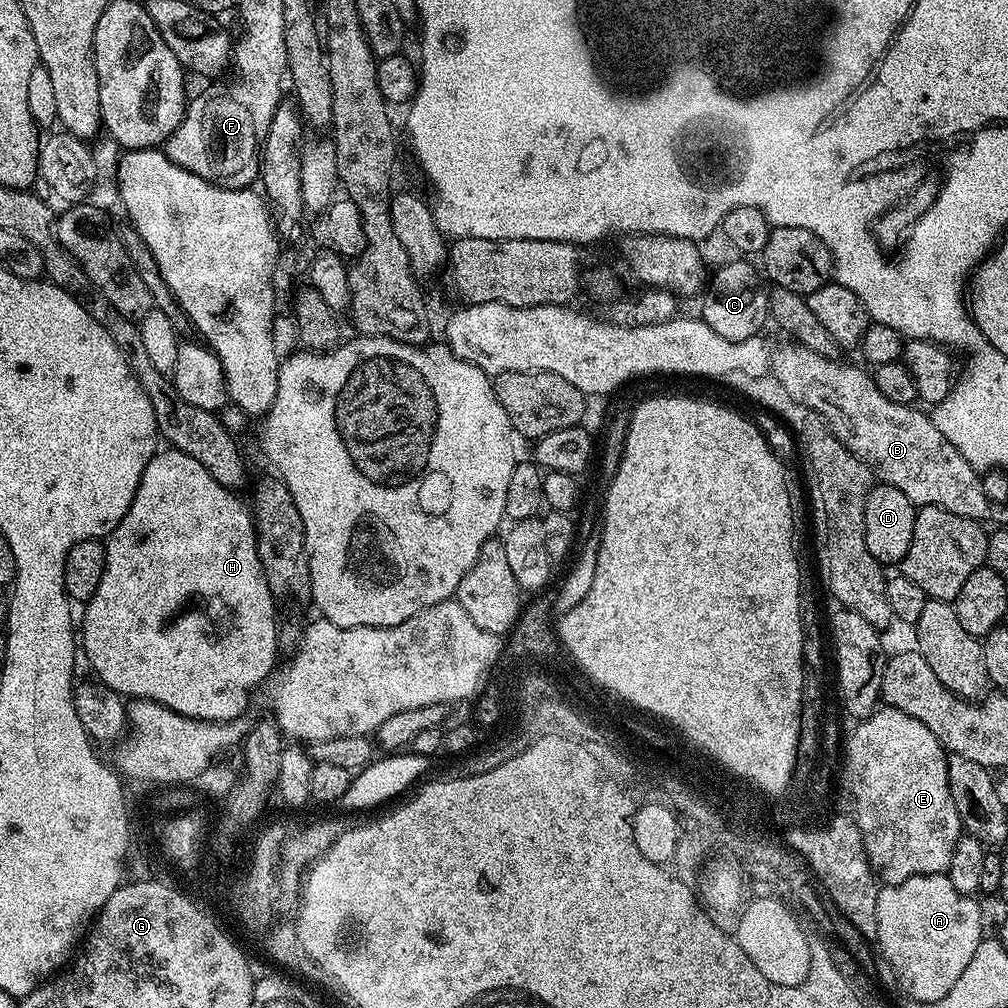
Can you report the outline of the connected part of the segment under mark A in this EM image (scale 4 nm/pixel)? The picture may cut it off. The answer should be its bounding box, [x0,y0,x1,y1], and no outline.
[875,872,985,1002]

